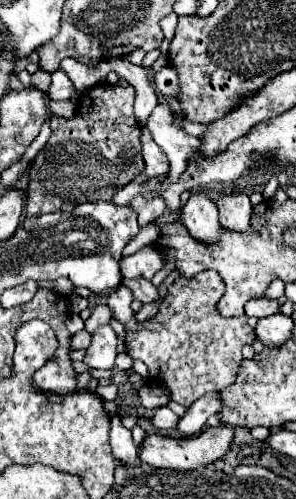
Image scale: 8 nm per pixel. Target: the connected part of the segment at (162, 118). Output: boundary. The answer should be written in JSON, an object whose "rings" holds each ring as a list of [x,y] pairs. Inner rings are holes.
{"rings":[[[160,102],[154,108],[146,126],[152,132],[156,144],[166,152],[166,156],[170,160],[170,174],[166,176],[166,180],[160,182],[156,190],[148,190],[142,194],[150,200],[150,198],[160,196],[162,188],[168,188],[168,184],[172,184],[176,178],[180,178],[180,174],[186,170],[188,156],[198,150],[200,140],[194,136],[188,136],[180,126],[174,124],[174,114],[166,102]]]}

